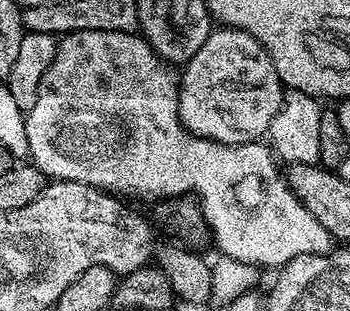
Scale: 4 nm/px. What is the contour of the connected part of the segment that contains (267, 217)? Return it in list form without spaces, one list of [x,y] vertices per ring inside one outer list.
[[[135,32],[63,34],[56,46],[56,57],[46,67],[46,75],[42,75],[34,107],[27,109],[24,118],[31,164],[52,181],[81,181],[124,199],[136,196],[160,201],[163,197],[184,199],[191,195],[198,202],[201,218],[210,237],[212,233],[213,243],[221,249],[219,252],[247,265],[265,265],[276,271],[302,255],[331,253],[333,237],[290,191],[267,144],[223,145],[196,137],[184,128],[176,110],[178,77],[171,71],[143,36]]]

